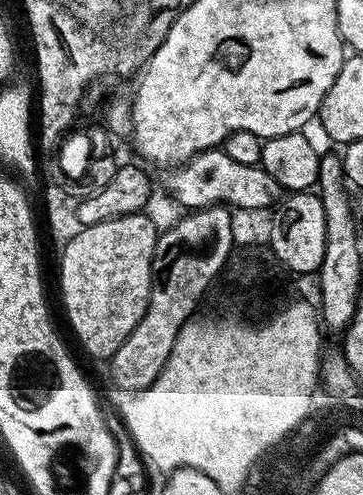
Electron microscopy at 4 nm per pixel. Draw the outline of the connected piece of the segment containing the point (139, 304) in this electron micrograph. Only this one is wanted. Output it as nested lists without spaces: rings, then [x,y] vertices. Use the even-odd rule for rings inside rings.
[[[142,212],[82,226],[60,251],[61,302],[74,336],[93,358],[112,359],[119,344],[143,320],[153,287],[153,253],[159,233],[147,215]]]

